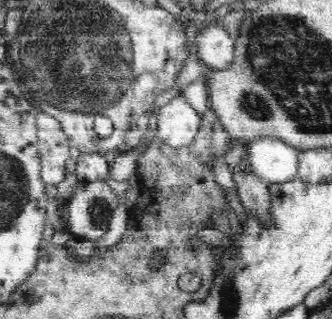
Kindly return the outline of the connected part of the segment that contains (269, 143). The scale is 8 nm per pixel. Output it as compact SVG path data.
M258 137L243 143L251 172L267 184L281 183L298 176L300 150L278 137Z

